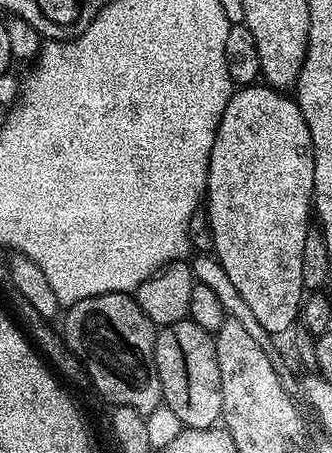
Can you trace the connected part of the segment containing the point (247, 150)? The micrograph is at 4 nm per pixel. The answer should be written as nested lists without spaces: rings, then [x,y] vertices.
[[[263,82],[239,86],[221,114],[217,138],[209,154],[205,207],[211,223],[213,256],[219,259],[229,283],[243,299],[251,316],[267,332],[280,334],[297,324],[305,299],[301,278],[301,254],[313,224],[315,151],[309,126],[298,103],[280,89]]]

